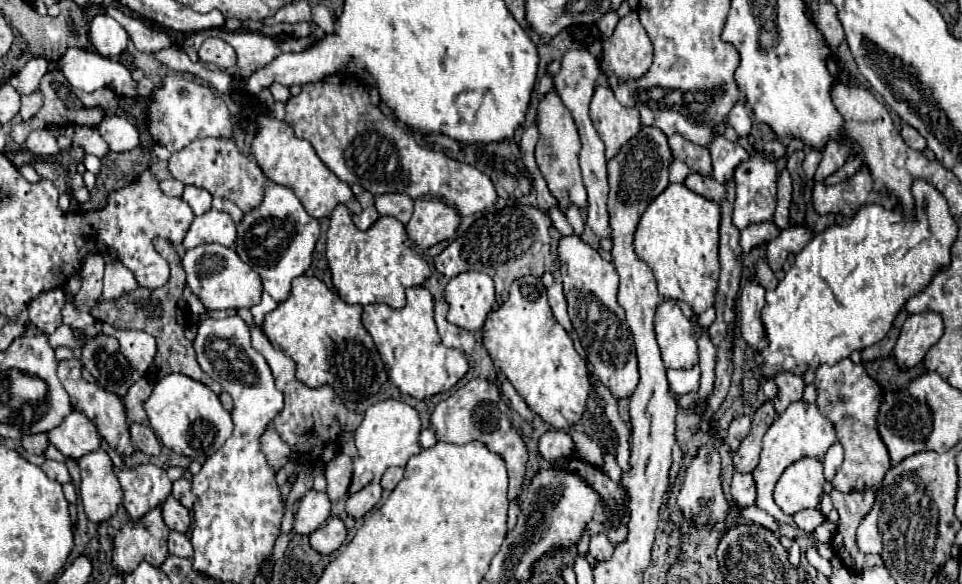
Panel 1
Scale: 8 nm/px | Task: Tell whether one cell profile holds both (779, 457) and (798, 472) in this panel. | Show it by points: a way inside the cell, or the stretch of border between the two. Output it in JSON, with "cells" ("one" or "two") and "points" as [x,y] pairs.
{"cells":"two","points":[[780,507],[775,503],[773,493],[783,471],[789,465],[793,465],[799,459],[804,458],[817,459],[818,462],[823,464]]}

